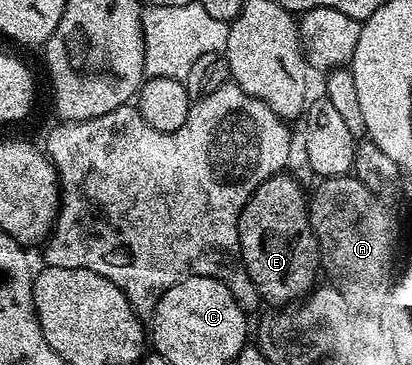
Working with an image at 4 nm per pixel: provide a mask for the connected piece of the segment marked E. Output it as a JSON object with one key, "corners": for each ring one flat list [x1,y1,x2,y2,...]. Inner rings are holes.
{"corners":[[287,173,268,177,244,205,238,222,242,263,259,296,270,305,289,305,315,286,314,267,319,266,318,240,310,228,310,212,304,187]]}

